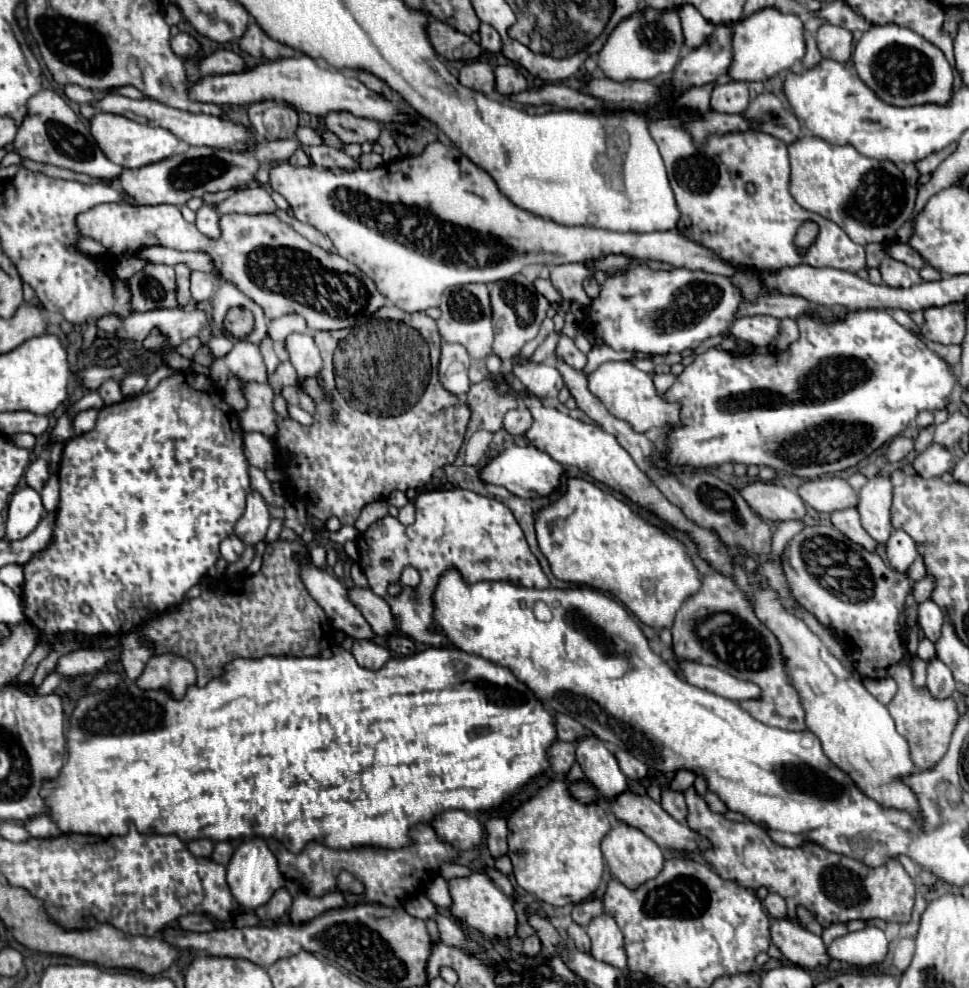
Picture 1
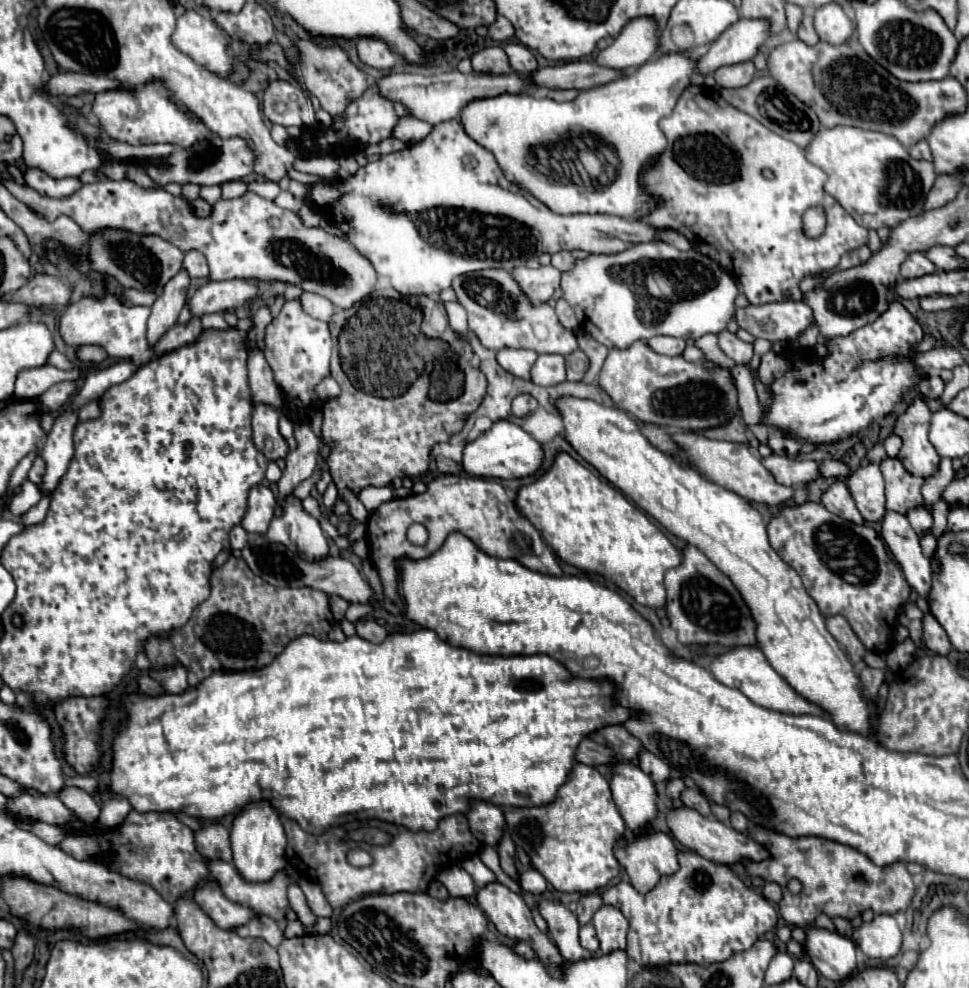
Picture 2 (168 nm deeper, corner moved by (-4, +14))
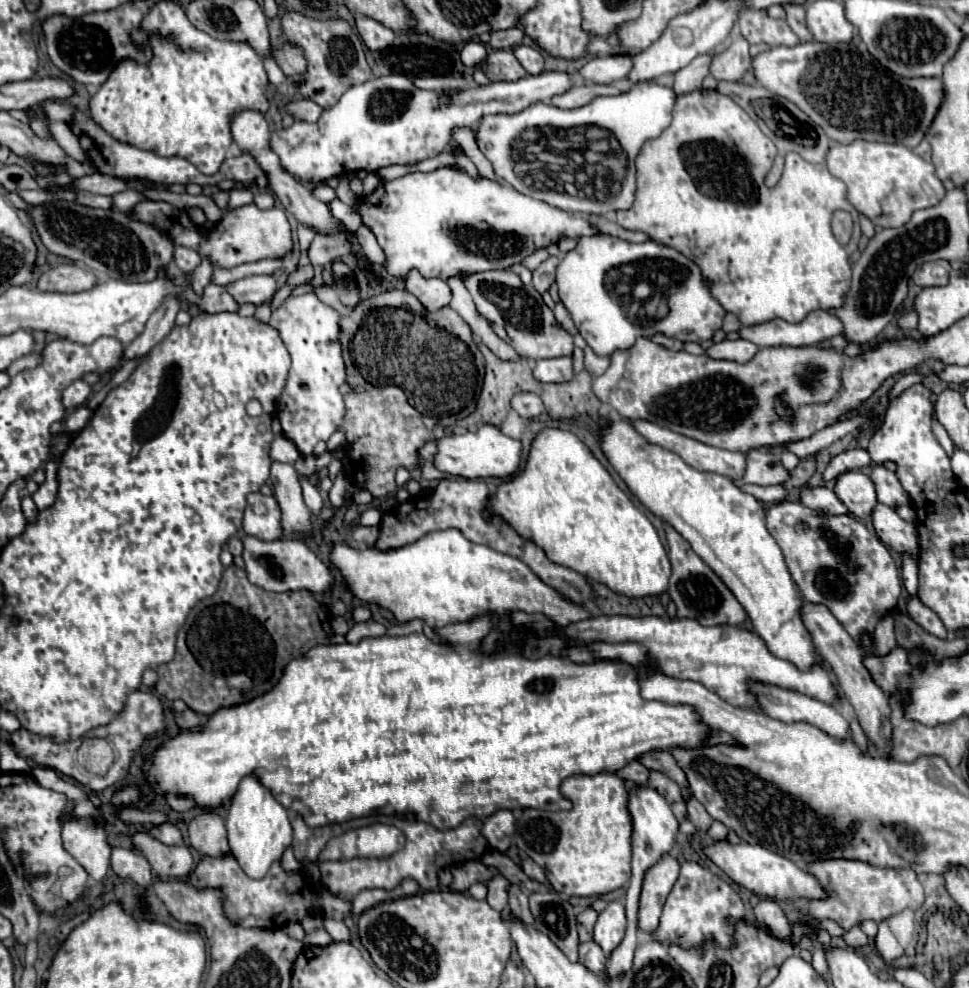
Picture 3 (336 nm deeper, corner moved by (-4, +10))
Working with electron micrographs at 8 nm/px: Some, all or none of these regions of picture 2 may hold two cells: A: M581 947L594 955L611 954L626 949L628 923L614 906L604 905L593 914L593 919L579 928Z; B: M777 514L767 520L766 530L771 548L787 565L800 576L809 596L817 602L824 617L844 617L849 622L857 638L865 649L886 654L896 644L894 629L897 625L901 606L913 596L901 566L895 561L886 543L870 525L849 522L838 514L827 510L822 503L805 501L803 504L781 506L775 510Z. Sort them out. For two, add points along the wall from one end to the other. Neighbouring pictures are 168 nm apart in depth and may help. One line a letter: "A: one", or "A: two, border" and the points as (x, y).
A: two, border (590, 920), (595, 930), (600, 952)
B: one

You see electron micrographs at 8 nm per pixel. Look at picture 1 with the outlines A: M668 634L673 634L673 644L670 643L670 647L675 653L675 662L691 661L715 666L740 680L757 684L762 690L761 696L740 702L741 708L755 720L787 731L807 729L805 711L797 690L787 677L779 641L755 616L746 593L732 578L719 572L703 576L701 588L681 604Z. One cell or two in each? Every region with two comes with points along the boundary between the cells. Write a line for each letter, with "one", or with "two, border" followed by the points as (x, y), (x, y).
A: one

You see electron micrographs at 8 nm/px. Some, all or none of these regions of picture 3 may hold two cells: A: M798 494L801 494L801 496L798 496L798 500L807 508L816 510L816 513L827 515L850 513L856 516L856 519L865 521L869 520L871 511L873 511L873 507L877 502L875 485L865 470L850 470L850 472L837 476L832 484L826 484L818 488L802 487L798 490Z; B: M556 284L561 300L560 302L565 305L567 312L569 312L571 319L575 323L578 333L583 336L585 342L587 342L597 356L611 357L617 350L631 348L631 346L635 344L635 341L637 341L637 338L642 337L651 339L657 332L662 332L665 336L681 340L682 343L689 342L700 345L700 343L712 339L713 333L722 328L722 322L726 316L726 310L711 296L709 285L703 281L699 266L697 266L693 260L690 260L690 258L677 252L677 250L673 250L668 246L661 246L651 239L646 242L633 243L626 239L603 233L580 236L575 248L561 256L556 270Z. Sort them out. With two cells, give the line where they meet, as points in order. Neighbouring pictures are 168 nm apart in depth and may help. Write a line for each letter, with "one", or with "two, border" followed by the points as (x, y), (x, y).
A: two, border (831, 484), (832, 491), (848, 512)
B: one

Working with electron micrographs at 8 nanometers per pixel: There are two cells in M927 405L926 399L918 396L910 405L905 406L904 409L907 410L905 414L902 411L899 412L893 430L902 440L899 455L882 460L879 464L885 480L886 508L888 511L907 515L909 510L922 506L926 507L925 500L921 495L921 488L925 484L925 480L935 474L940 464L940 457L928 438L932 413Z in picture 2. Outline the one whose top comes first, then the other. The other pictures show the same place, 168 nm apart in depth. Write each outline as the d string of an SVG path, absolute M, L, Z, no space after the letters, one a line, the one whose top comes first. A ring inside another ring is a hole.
M920 396L916 397L910 405L905 406L904 409L907 410L905 414L903 414L902 411L899 412L893 430L902 440L902 446L898 455L899 460L901 460L903 466L905 466L905 469L907 469L910 474L921 476L925 479L929 479L929 477L933 476L940 464L940 457L928 438L932 413L927 405L926 399Z
M899 457L882 460L881 467L885 480L886 508L888 511L907 515L909 510L926 507L921 495L925 478L915 476L905 469Z

